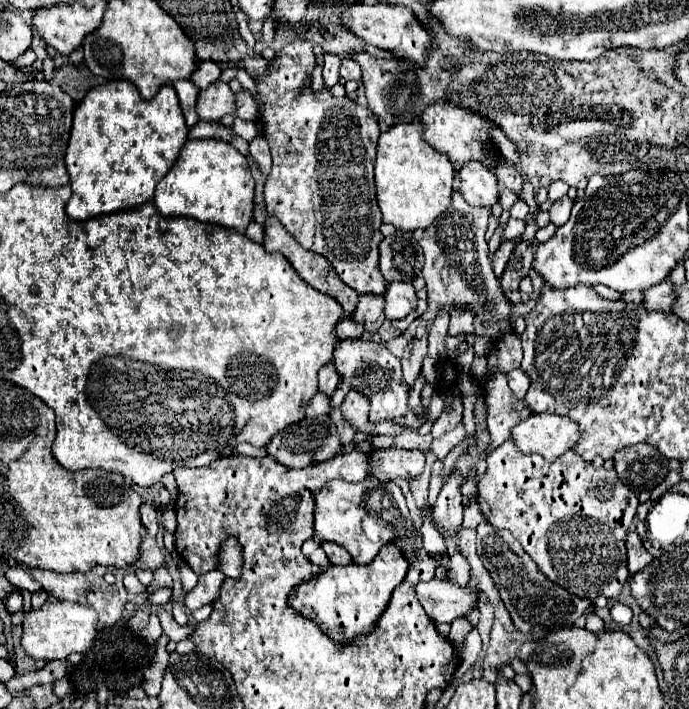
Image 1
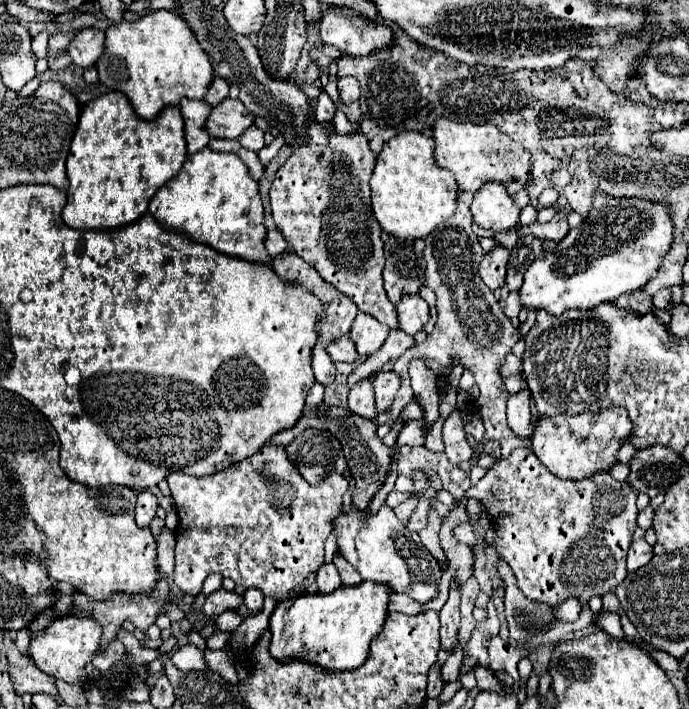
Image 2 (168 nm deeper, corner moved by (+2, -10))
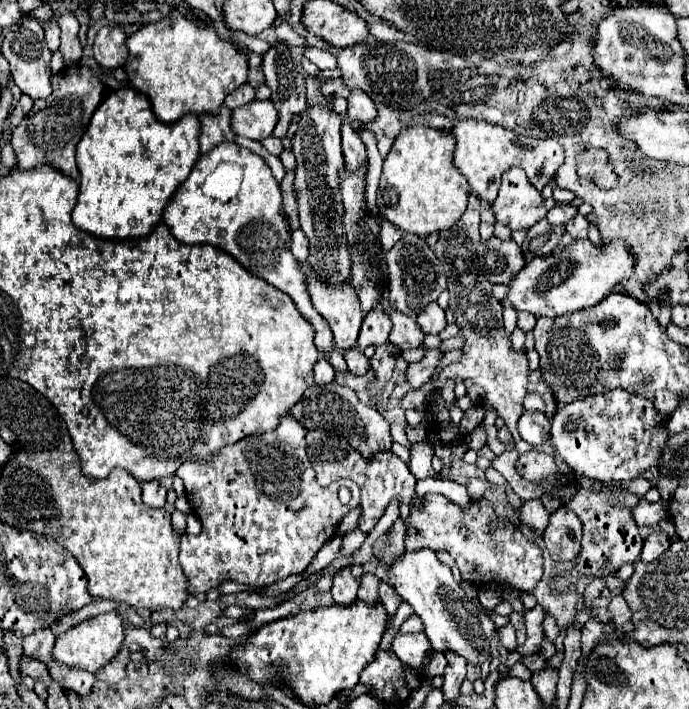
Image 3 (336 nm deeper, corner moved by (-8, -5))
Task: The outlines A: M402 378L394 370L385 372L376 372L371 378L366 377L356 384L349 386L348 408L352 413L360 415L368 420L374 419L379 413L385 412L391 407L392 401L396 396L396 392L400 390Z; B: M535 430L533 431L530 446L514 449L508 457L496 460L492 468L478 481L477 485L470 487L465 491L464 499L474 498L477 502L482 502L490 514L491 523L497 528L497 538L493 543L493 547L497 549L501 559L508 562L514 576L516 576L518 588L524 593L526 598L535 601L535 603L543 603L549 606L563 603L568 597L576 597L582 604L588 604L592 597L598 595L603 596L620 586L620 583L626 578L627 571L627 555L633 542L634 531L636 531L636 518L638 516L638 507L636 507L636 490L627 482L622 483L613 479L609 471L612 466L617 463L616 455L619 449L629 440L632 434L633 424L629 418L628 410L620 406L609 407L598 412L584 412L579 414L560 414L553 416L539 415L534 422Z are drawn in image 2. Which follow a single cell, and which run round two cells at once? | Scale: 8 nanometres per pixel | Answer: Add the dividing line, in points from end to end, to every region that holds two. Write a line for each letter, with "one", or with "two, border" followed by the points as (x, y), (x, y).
A: two, border (370, 378), (369, 380), (374, 391), (375, 407), (379, 412)
B: two, border (530, 446), (535, 456), (554, 474), (562, 478), (579, 479), (600, 471), (608, 472)

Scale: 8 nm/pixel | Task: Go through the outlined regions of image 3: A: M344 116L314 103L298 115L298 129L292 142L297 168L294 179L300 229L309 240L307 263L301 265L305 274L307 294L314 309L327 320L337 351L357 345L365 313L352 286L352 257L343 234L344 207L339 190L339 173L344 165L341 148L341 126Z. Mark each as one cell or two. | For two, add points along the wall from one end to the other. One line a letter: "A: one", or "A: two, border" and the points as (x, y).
A: two, border (306, 264), (311, 265), (326, 280), (331, 282), (339, 282), (348, 276), (350, 277)

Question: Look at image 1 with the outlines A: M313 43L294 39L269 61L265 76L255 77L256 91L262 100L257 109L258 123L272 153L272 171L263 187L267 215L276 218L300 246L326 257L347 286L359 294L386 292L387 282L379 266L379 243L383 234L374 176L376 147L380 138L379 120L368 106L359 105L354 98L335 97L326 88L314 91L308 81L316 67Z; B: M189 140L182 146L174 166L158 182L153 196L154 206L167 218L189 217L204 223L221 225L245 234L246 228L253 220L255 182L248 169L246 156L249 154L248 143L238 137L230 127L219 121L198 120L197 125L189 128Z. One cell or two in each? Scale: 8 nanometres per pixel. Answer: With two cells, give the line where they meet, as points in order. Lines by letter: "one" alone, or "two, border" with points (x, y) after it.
A: one
B: two, border (189, 140), (197, 138), (226, 140), (245, 156)

